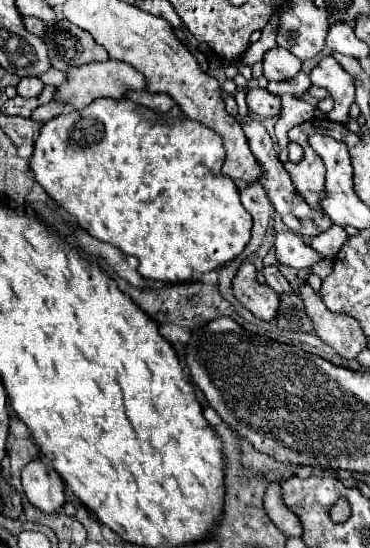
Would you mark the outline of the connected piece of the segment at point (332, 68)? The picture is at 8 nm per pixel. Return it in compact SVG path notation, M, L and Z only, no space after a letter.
M326 56L312 68L310 80L314 86L326 88L334 98L334 108L328 112L328 118L346 124L348 110L354 102L352 76L332 56Z

